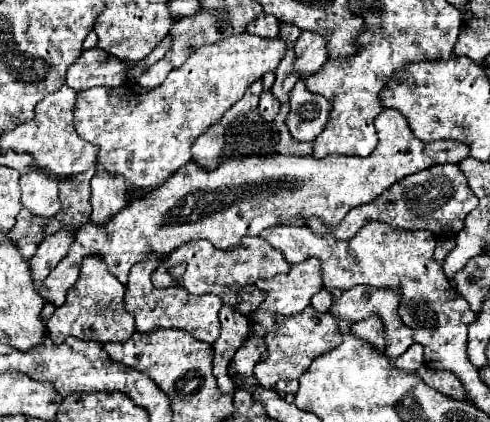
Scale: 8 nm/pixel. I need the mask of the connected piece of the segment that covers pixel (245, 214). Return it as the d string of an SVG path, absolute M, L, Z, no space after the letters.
M385 109L375 119L375 129L379 143L369 157L331 155L315 159L309 155L287 157L277 153L271 157L221 161L213 171L199 169L195 161L189 161L163 185L151 189L145 197L127 203L127 207L105 225L81 225L67 257L37 285L37 291L45 301L59 307L65 301L67 289L75 285L79 277L81 259L93 253L103 255L107 269L125 285L127 275L137 261L149 253L167 255L191 241L207 239L217 249L229 249L239 245L241 237L259 235L263 229L277 225L279 219L289 217L307 219L315 215L327 227L335 227L353 207L371 203L399 179L435 163L459 163L469 155L469 147L463 141L419 141L397 109Z

